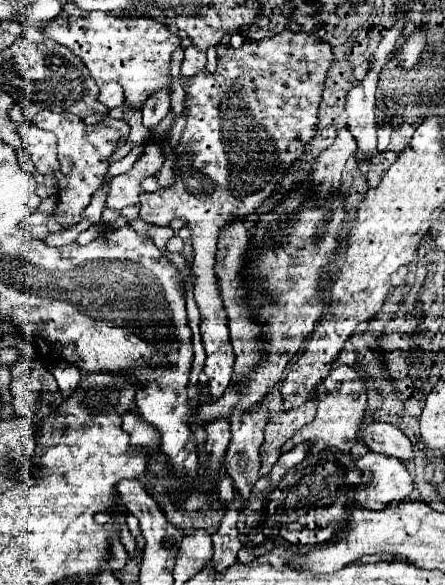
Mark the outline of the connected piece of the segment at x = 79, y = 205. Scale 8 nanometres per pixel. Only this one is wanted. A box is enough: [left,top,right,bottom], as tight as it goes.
[16,111,120,229]

